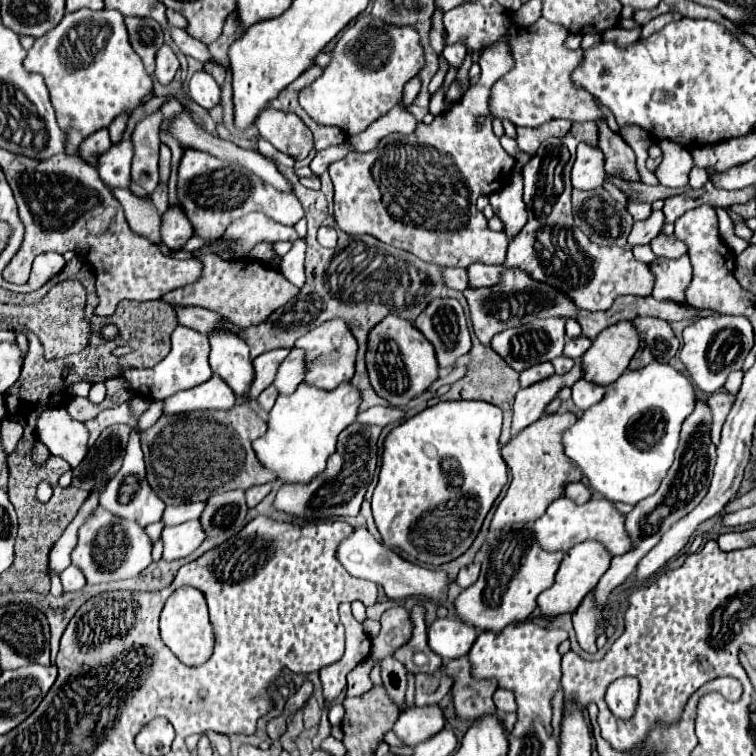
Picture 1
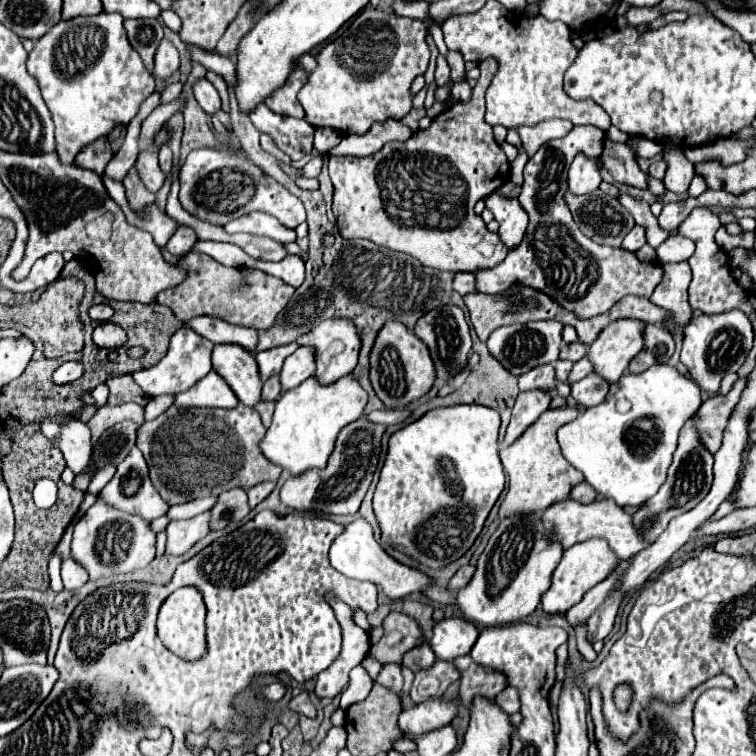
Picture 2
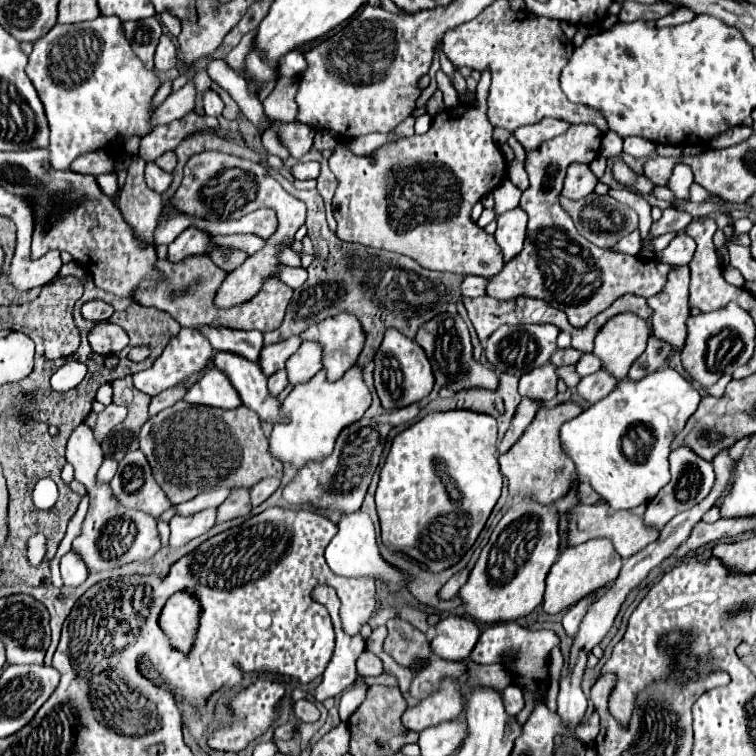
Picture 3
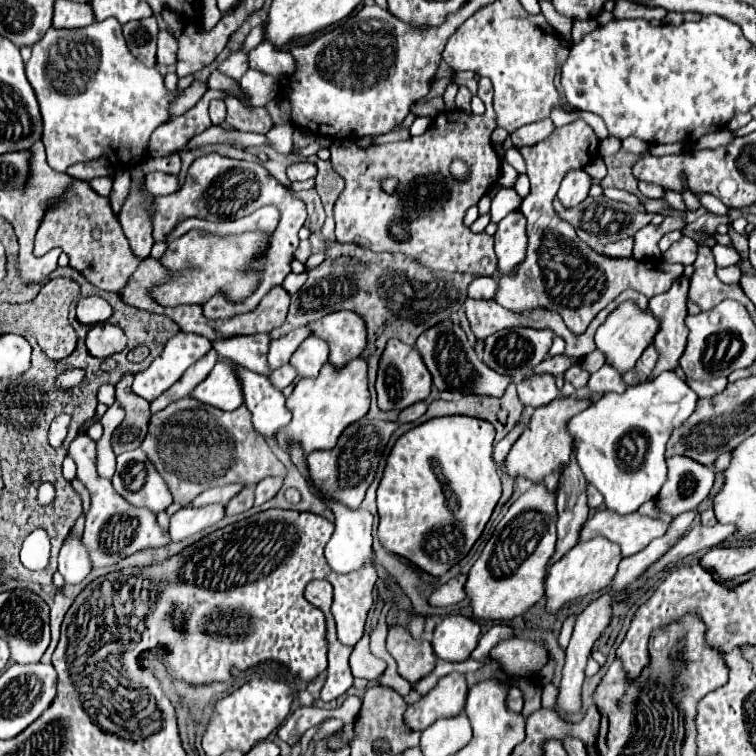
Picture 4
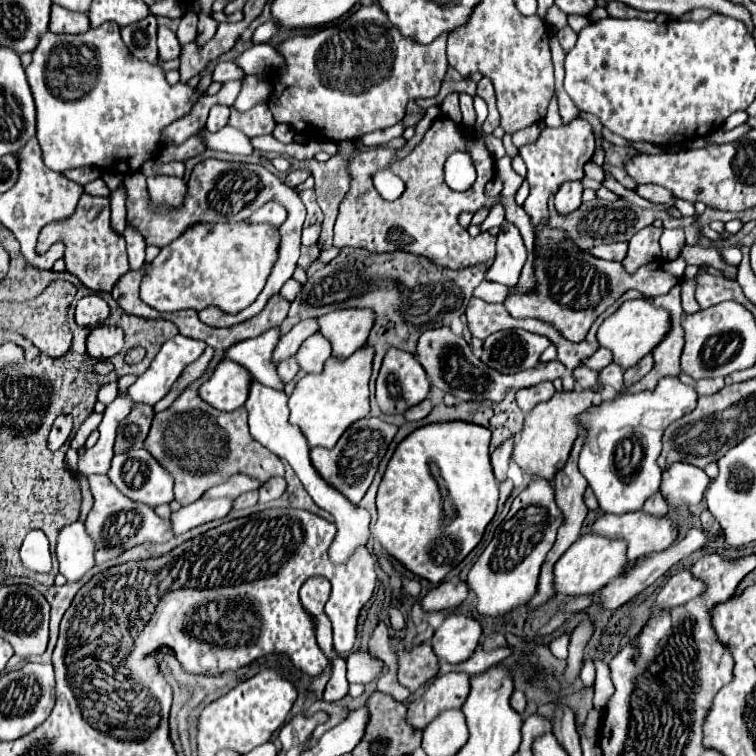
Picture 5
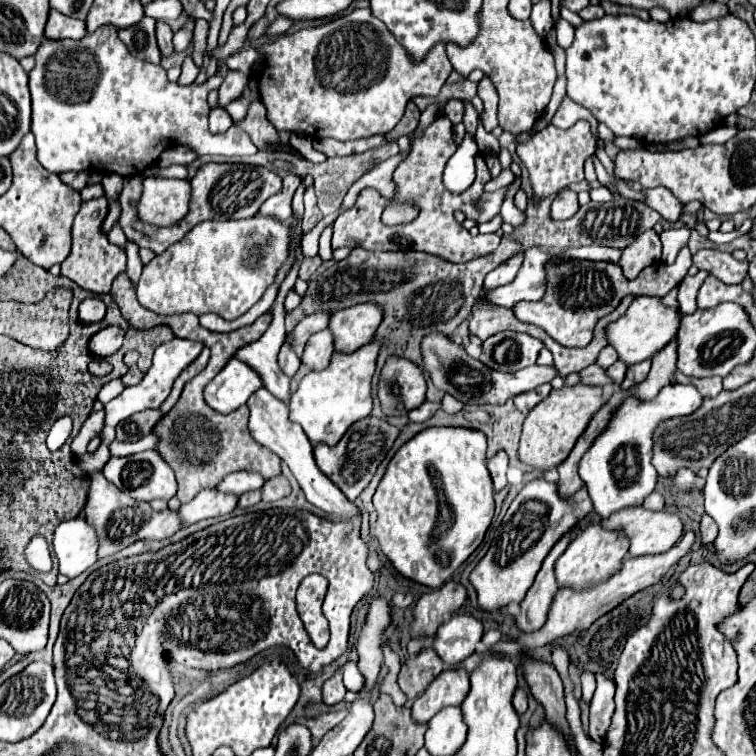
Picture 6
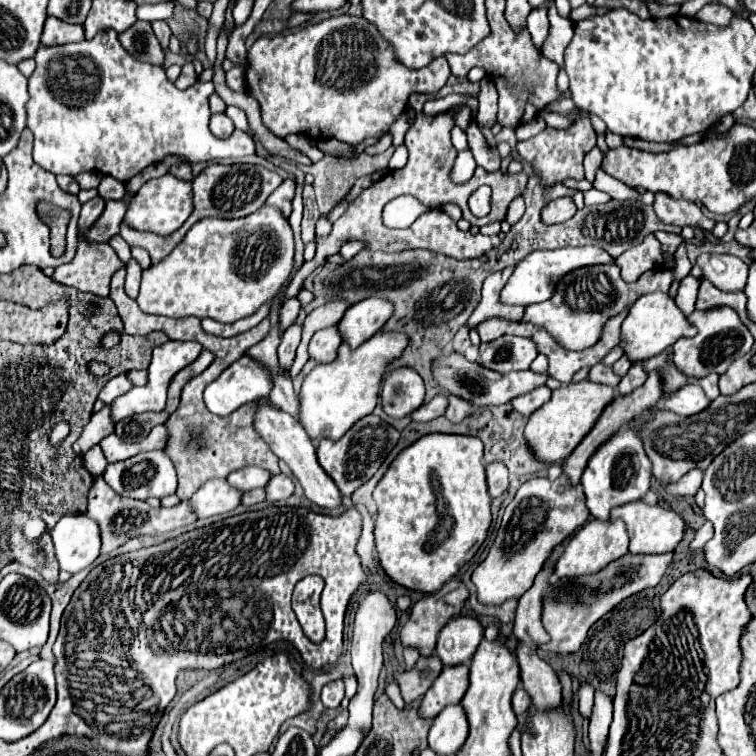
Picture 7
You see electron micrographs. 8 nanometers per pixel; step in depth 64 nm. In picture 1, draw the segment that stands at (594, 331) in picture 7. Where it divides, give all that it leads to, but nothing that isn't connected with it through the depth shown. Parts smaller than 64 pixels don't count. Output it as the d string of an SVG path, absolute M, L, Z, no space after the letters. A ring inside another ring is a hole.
M574 122L558 144L540 144L538 152L524 166L524 204L528 210L528 224L522 234L510 242L510 252L506 256L506 268L524 270L538 282L554 286L566 294L574 306L600 312L612 306L618 296L650 296L654 286L654 274L648 264L634 258L630 248L618 246L598 246L584 236L584 232L574 226L570 210L570 170L576 158L576 146L586 142L598 146L598 126L596 122ZM472 264L468 268L470 286L472 288L492 288L500 282L504 268L502 266L486 266L486 264Z

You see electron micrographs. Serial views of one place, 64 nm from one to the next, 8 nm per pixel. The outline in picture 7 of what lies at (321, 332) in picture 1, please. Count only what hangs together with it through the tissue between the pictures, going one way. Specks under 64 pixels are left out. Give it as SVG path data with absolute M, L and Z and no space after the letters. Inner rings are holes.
M366 298L362 302L352 304L344 318L338 322L342 330L342 338L350 348L358 348L366 340L370 340L376 332L382 330L382 326L390 320L392 314L390 302L384 298Z

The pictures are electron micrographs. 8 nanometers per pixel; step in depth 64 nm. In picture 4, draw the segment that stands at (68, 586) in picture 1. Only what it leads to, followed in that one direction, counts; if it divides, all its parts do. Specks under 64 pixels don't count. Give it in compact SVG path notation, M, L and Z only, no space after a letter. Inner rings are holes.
M70 532L58 554L58 572L64 576L66 584L78 584L88 576L90 570L92 566L86 546L82 546L82 536Z

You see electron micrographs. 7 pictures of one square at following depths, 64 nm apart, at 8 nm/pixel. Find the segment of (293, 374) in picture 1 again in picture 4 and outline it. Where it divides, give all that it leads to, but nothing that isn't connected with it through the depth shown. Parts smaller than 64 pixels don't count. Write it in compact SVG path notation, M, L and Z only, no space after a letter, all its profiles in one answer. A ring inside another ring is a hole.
M312 334L302 342L302 346L298 346L294 358L290 358L290 364L298 370L300 378L314 378L318 376L326 360L328 360L328 344Z

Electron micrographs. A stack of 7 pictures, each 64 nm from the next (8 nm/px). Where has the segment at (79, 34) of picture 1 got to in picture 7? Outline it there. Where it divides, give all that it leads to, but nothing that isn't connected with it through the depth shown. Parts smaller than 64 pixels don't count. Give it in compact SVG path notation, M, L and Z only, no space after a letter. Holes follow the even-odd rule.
M104 30L98 32L92 40L82 40L76 44L64 44L64 46L40 46L36 52L36 70L32 74L32 78L28 80L28 94L30 100L26 104L26 112L28 112L28 128L34 134L34 162L40 164L44 170L52 172L52 174L70 174L76 176L80 172L102 172L108 174L112 178L116 178L118 182L128 182L130 178L134 178L136 174L140 174L146 166L156 164L156 162L164 162L166 156L176 156L180 162L188 162L188 164L198 164L198 162L206 162L206 160L220 160L220 158L236 158L236 156L248 156L254 154L254 142L240 130L234 132L234 136L230 136L228 140L220 140L216 138L210 128L210 108L208 108L208 98L214 92L214 84L212 82L196 82L194 86L190 86L188 90L178 90L168 78L162 66L154 66L154 64L144 64L134 60L118 42L118 34L114 30Z

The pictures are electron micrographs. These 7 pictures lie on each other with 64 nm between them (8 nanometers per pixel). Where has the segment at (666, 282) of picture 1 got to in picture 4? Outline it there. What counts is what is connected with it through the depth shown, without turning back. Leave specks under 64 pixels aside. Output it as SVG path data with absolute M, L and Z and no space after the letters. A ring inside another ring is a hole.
M680 276L670 292L662 296L650 298L648 308L660 320L660 330L654 338L654 346L658 350L658 362L648 380L654 380L658 374L666 370L676 370L678 360L684 352L688 330L684 324L686 318L686 298L688 298L688 278Z

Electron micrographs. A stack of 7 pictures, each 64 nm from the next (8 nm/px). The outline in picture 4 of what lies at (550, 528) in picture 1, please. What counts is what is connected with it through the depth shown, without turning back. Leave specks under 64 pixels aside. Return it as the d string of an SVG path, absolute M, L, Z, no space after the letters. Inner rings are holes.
M598 510L592 518L586 520L580 540L592 540L596 536L604 536L616 544L620 544L624 556L632 556L644 550L654 538L666 534L666 522L642 516L638 512L632 514L616 514L612 510Z

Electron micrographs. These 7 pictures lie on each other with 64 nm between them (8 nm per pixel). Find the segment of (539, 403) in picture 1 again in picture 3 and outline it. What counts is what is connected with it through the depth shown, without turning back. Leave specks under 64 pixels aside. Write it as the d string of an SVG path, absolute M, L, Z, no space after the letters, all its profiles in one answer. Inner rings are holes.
M584 354L580 360L578 360L578 364L576 364L576 372L580 374L580 376L588 376L588 374L594 374L594 372L598 372L602 368L602 362L600 362L600 358L596 356L596 354ZM522 398L520 406L518 406L518 410L516 410L516 416L514 416L514 420L512 420L510 430L506 432L506 436L504 436L502 442L498 444L498 452L500 452L500 454L504 454L504 452L522 436L522 432L528 428L528 424L532 422L532 418L536 416L538 408L540 408L540 406L534 404L532 400Z

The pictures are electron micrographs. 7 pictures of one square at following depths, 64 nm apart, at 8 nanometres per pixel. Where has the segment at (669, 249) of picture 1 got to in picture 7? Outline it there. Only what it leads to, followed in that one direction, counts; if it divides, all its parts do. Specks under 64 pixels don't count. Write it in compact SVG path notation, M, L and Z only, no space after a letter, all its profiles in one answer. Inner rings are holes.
M702 254L698 258L698 266L702 268L704 278L714 286L718 286L718 290L738 292L738 290L744 290L746 286L748 266L736 256Z

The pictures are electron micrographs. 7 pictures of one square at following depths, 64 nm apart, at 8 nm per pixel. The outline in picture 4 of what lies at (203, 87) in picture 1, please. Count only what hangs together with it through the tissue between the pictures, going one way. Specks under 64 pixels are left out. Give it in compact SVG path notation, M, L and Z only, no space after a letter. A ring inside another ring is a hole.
M212 100L210 104L210 120L212 120L212 126L220 126L226 118L226 104L222 100Z

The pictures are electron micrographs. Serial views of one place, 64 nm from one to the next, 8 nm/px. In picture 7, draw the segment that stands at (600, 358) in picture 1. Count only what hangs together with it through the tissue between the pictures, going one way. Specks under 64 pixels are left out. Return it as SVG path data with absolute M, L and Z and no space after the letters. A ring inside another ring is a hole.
M650 292L636 300L636 304L630 308L626 320L622 322L622 342L624 352L632 362L652 358L656 354L662 354L668 350L678 338L690 338L696 332L696 328L688 322L684 312L676 306L674 298L664 292Z

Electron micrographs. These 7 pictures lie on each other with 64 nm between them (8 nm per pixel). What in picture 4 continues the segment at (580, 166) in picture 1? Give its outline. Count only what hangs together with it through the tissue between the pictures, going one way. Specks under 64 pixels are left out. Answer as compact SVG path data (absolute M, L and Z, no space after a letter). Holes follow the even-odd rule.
M572 170L562 180L556 198L564 208L570 208L580 204L588 196L588 190L590 190L590 176L584 170Z

